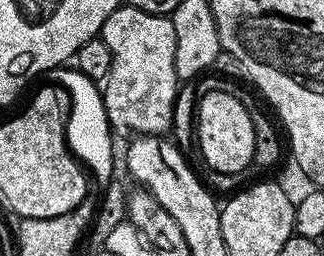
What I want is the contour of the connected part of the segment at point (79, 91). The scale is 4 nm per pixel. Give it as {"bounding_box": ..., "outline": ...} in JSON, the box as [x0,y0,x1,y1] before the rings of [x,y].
{"bounding_box":[50,68,113,185],"outline":[[[54,68],[50,75],[52,82],[64,88],[69,95],[70,108],[68,127],[65,130],[65,138],[68,141],[69,150],[76,156],[88,172],[99,181],[101,185],[108,184],[113,173],[113,141],[111,134],[113,129],[109,125],[106,115],[104,94],[98,84],[90,81],[81,71],[74,68]]]}

